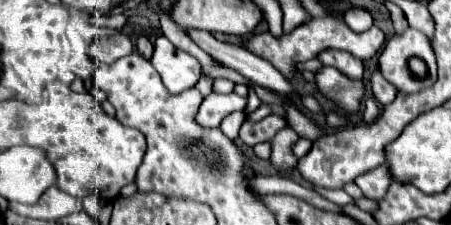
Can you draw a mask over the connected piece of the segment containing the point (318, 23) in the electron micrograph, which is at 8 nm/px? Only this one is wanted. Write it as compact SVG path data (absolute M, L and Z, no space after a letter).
M327 18L327 20L311 20L307 24L301 24L295 30L291 30L289 34L281 34L279 38L275 38L271 32L261 32L261 34L247 38L243 42L243 46L247 50L251 50L253 54L269 60L285 78L293 78L297 74L299 62L307 62L311 58L317 58L317 54L327 50L327 48L343 50L343 52L353 54L355 58L367 60L367 58L373 58L377 54L377 50L383 46L383 42L385 42L385 36L375 26L363 34L357 34L357 32L349 30L349 26L345 22L335 20L335 18Z

